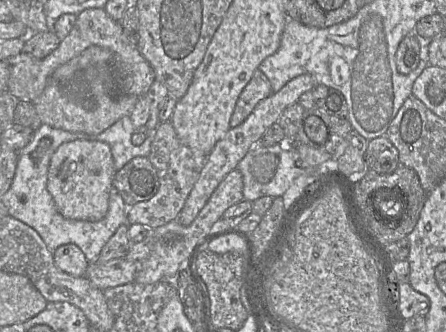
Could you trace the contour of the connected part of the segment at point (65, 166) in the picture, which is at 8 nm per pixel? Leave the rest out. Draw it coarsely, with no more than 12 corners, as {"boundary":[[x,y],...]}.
{"boundary":[[69,141],[51,156],[47,190],[65,218],[108,212],[108,144]]}

